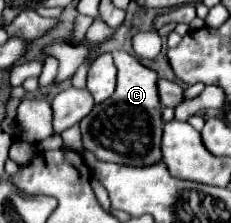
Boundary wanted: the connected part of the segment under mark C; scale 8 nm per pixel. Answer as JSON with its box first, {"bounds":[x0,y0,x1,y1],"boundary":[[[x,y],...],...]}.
{"bounds":[80,51,162,167],"boundary":[[[114,51],[114,65],[118,65],[118,83],[116,91],[110,99],[106,99],[100,105],[94,105],[94,109],[86,115],[84,121],[80,121],[82,137],[84,137],[84,151],[92,151],[100,161],[112,161],[112,163],[128,163],[132,167],[146,167],[152,163],[162,161],[160,141],[162,141],[162,105],[158,95],[158,73],[138,63],[132,55],[126,51]]]}

